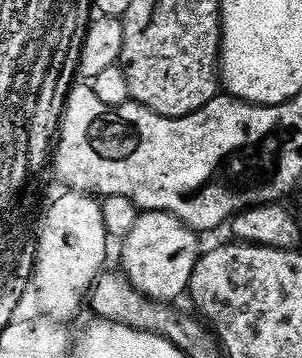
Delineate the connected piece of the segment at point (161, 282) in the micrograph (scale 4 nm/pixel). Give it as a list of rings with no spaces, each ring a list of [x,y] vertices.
[[[147,209],[138,212],[135,227],[131,227],[131,231],[127,231],[127,235],[120,242],[120,268],[125,278],[144,297],[149,297],[152,301],[176,302],[176,297],[180,293],[184,294],[189,287],[189,280],[199,256],[197,237],[198,234],[185,222],[167,211]]]

